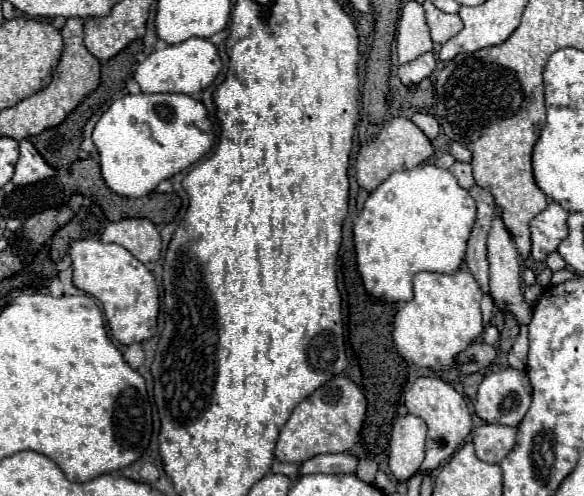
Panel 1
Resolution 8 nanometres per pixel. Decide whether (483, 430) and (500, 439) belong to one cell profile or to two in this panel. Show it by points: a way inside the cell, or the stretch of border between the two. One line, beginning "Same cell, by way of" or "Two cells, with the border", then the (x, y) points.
Same cell, by way of (492, 432)

